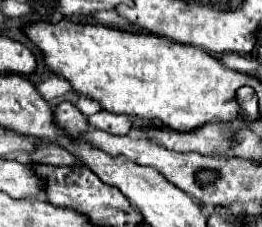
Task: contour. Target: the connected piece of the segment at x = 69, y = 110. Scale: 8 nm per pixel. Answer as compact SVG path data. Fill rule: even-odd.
M64 101L56 107L56 121L60 123L60 129L66 129L72 135L82 135L90 129L88 117L78 111L78 107L70 101Z

